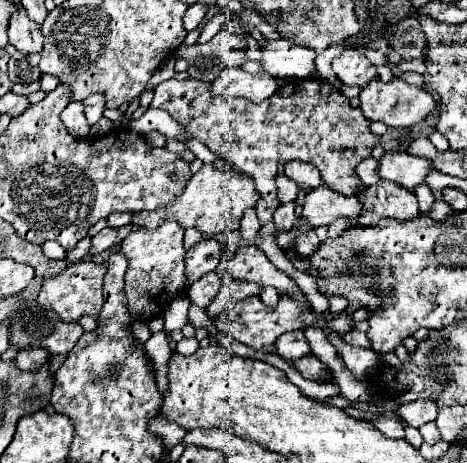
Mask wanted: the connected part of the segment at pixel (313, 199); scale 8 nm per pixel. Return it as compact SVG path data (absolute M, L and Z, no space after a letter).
M318 186L310 190L302 204L302 220L318 226L328 226L332 220L346 216L350 218L348 226L356 226L356 216L360 214L362 206L356 196L344 196L336 190L330 190L328 186Z

